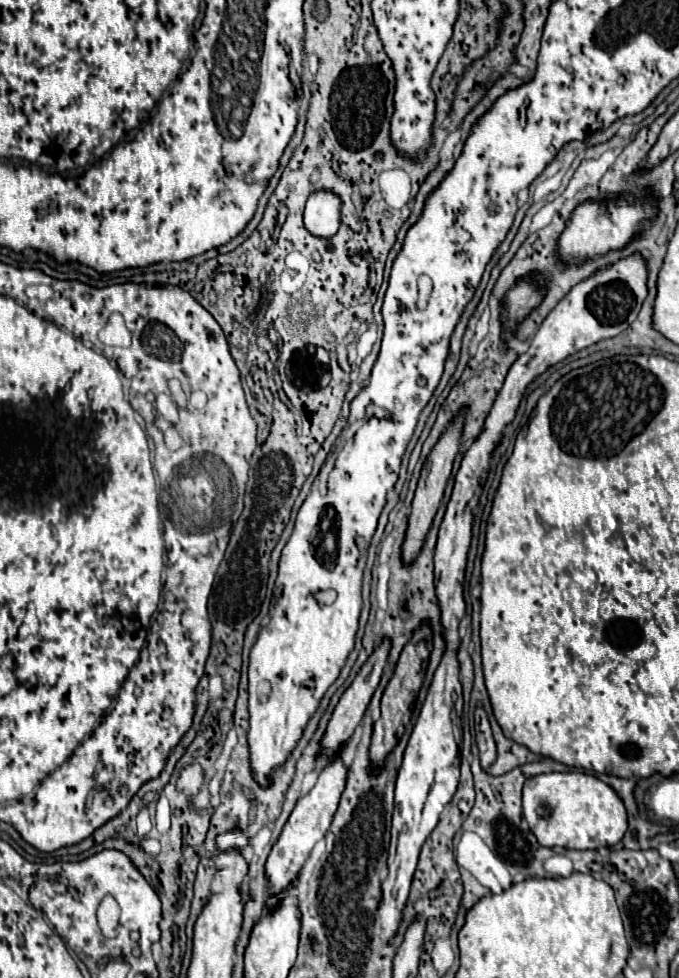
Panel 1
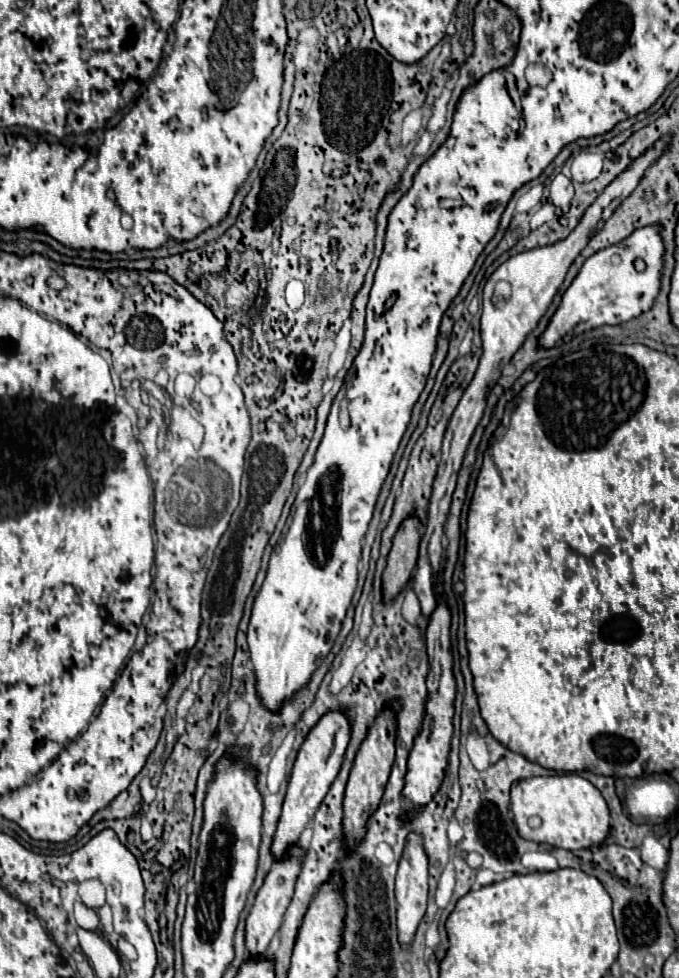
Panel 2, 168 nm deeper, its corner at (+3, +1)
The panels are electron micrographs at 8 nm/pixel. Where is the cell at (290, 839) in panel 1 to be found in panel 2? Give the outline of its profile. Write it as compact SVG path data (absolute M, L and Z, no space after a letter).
M295 848L295 852L291 852L291 860L287 860L287 864L273 864L265 878L265 884L257 892L255 904L245 922L245 946L247 946L249 956L255 960L263 960L271 938L275 936L275 932L279 930L279 926L283 922L283 914L287 910L287 904L291 902L291 892L295 888L295 876L299 876L301 856L303 856L303 850Z

